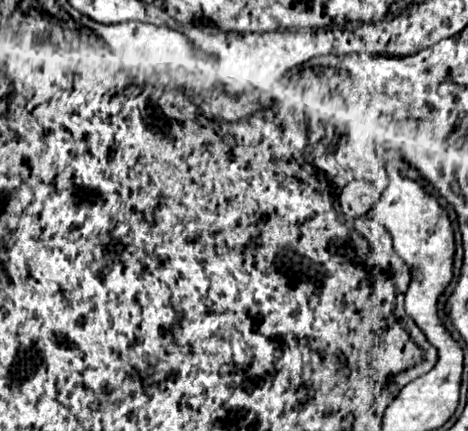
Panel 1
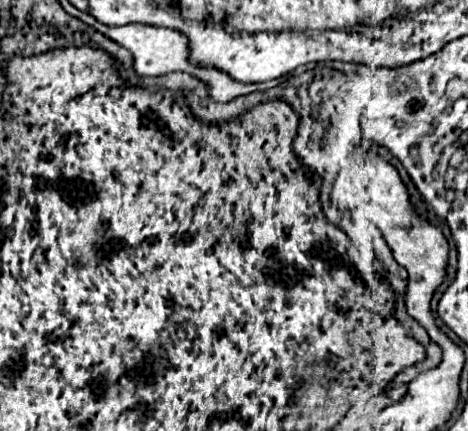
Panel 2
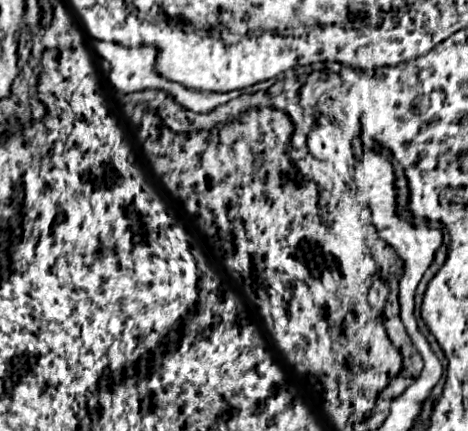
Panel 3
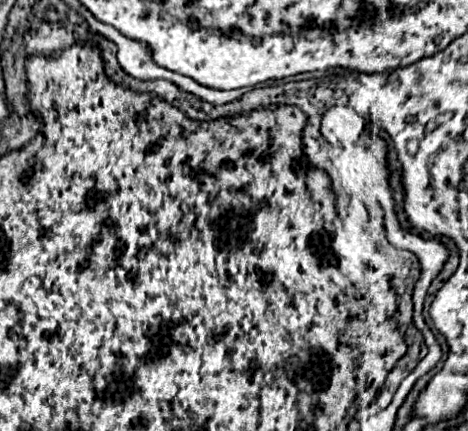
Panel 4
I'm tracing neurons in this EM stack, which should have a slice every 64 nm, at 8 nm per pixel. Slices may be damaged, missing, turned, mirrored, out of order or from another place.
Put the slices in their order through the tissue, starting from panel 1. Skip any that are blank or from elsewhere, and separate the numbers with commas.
1, 2, 3, 4

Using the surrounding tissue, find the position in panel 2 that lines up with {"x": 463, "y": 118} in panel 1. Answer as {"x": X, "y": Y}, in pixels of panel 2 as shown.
{"x": 464, "y": 121}

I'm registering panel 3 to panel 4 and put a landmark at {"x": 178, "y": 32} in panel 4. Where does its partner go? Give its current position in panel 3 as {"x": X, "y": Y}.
{"x": 172, "y": 37}

